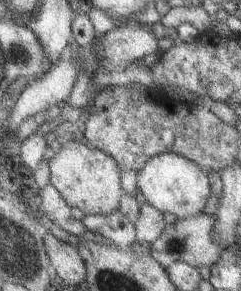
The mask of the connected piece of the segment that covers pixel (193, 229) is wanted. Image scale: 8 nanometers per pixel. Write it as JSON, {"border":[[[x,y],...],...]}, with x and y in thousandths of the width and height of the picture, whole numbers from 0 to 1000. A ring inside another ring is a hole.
{"border":[[[830,729],[793,749],[739,749],[726,766],[705,770],[676,804],[618,849],[614,869],[680,921],[710,914],[722,900],[772,900],[805,918],[876,918],[900,904],[917,852],[880,814],[888,749]]]}

